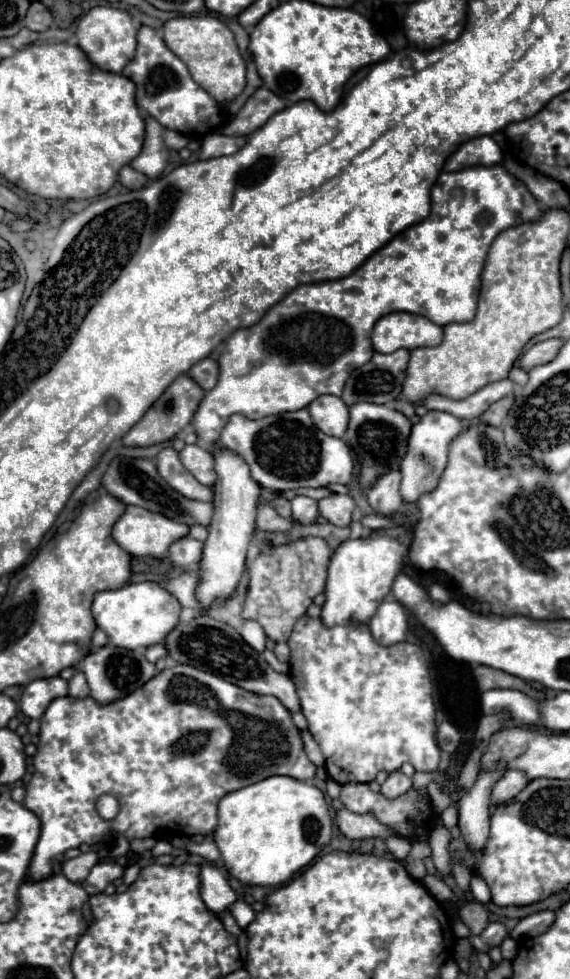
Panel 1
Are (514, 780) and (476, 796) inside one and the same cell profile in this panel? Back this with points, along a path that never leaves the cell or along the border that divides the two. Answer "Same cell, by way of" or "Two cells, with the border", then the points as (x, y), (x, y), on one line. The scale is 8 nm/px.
Two cells, with the border (493, 807), (491, 805), (491, 793), (493, 792), (494, 784), (497, 784), (498, 780), (501, 780), (509, 769)

